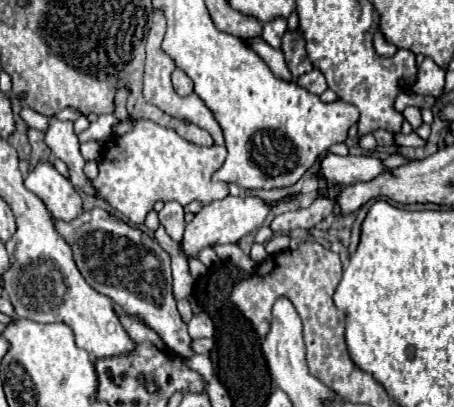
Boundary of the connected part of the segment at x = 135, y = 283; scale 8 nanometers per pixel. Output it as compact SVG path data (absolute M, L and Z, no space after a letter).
M98 207L82 211L68 223L54 221L54 227L72 247L74 263L90 287L110 297L120 311L124 309L126 315L140 319L146 327L156 331L174 353L180 357L192 355L192 351L188 351L188 343L192 339L188 337L172 295L168 253L152 237Z

